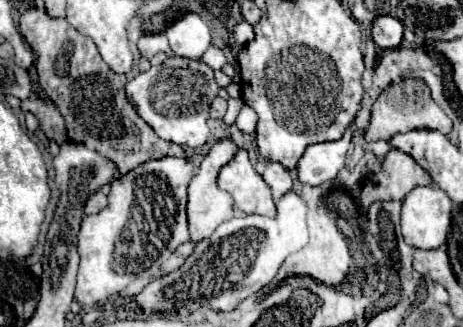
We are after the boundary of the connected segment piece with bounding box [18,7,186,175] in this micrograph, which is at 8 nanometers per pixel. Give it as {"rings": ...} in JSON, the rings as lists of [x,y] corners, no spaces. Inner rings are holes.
{"rings":[[[32,7],[20,15],[20,33],[26,37],[34,53],[38,53],[38,77],[40,87],[56,103],[64,117],[68,139],[72,143],[82,143],[84,147],[100,153],[102,157],[116,163],[120,175],[128,173],[136,165],[164,157],[176,155],[186,157],[184,149],[172,141],[160,139],[154,129],[136,113],[126,97],[126,75],[114,73],[96,51],[90,37],[78,33],[68,25],[66,19],[50,17],[46,9]]]}

